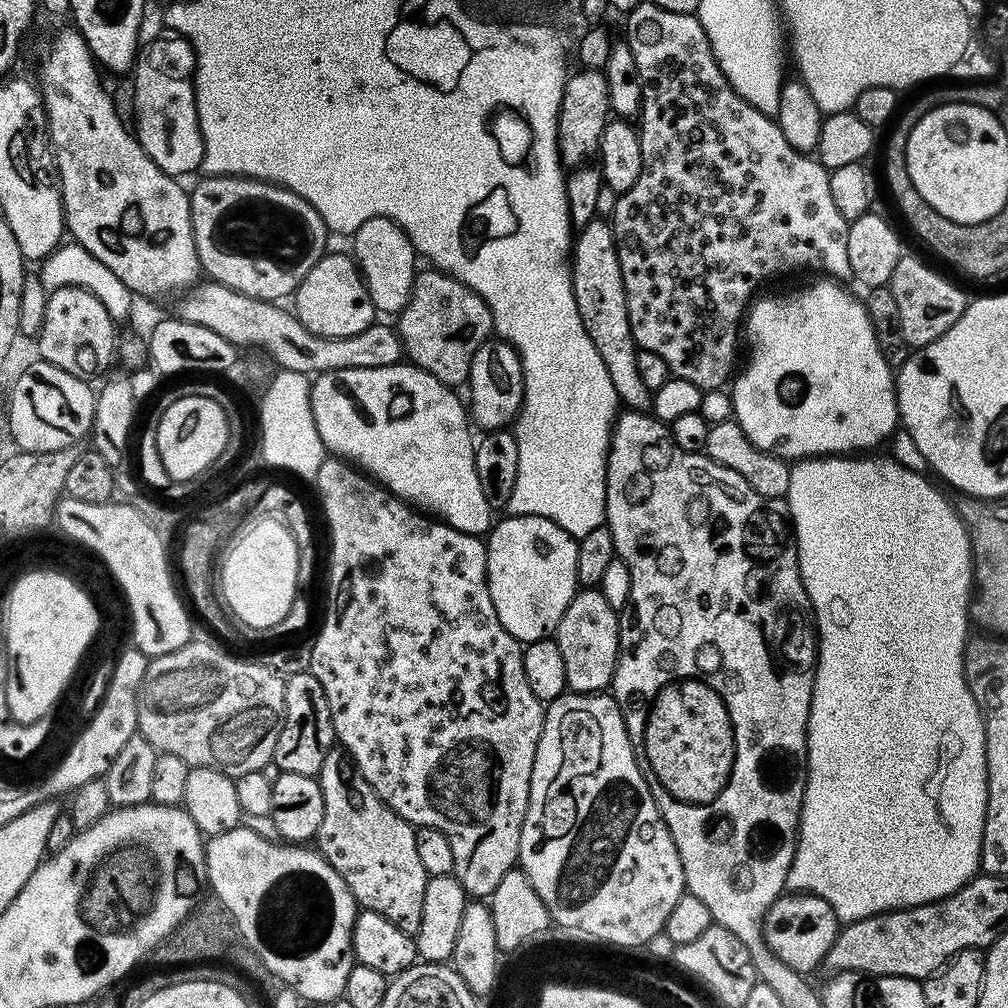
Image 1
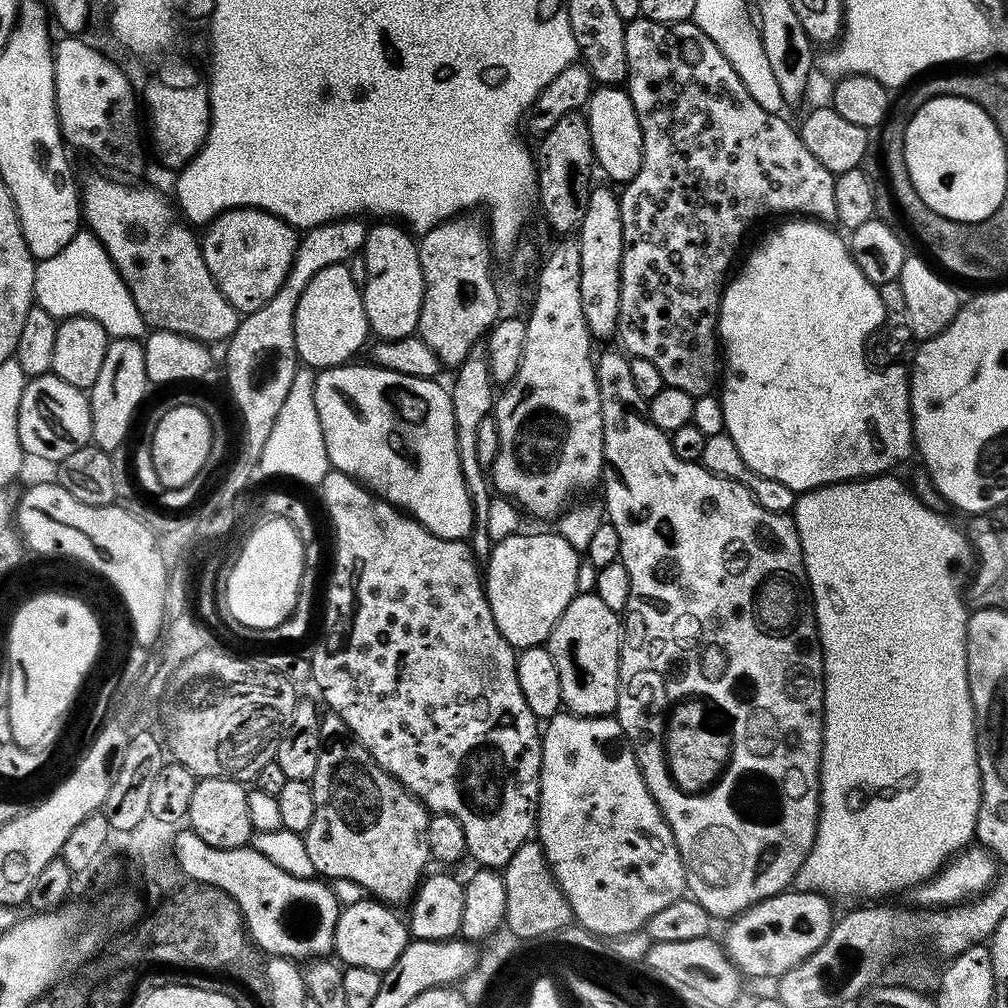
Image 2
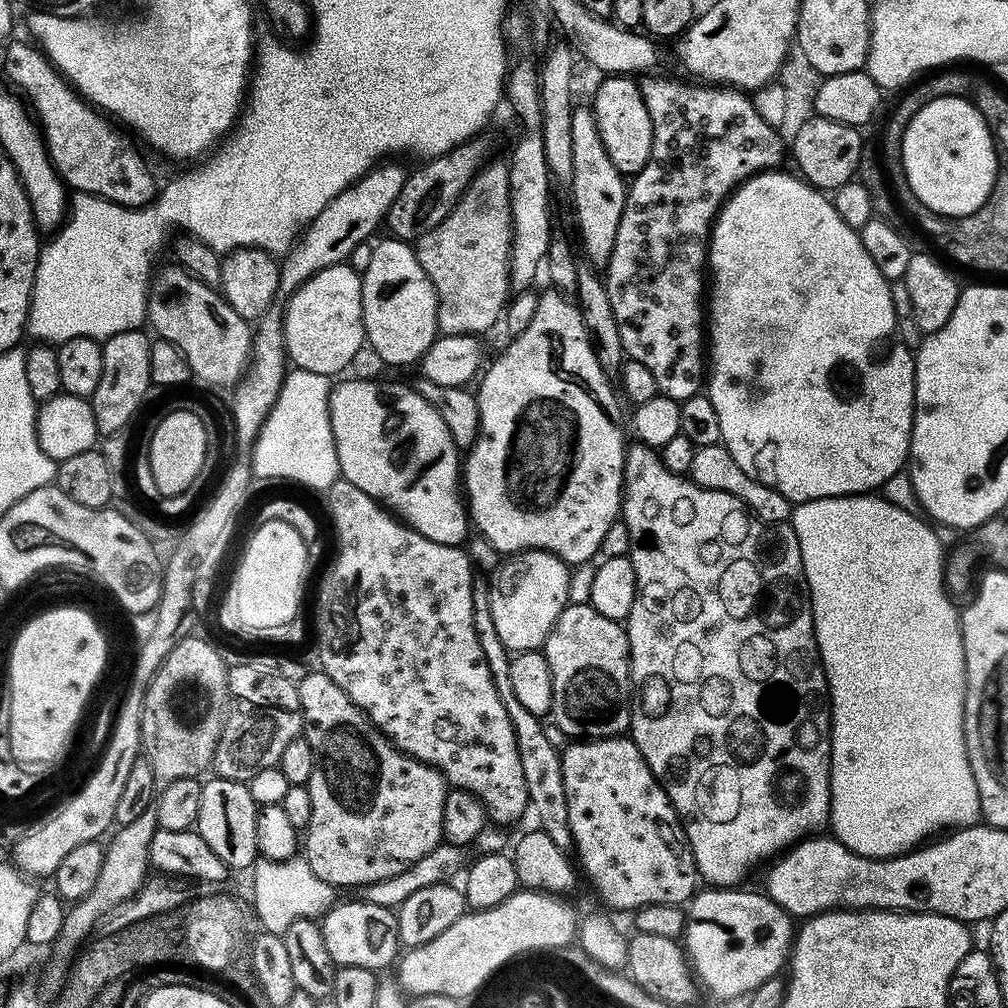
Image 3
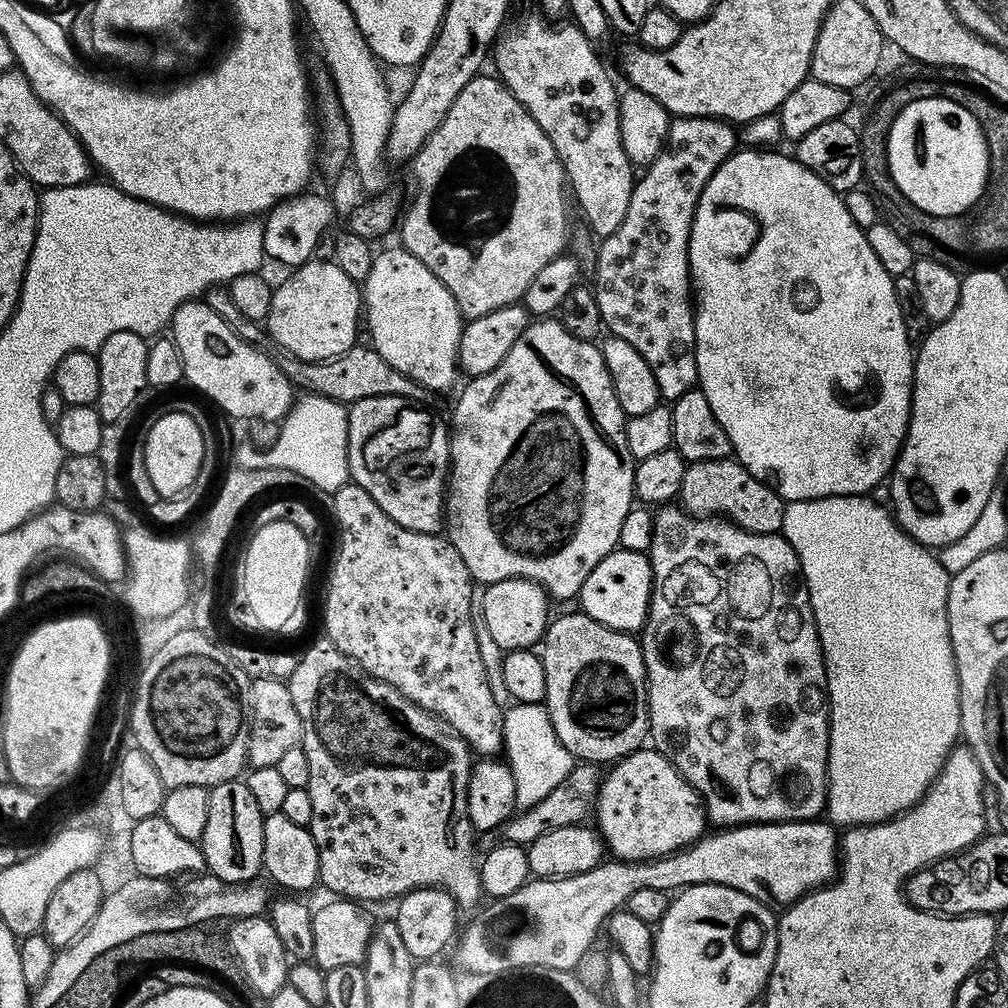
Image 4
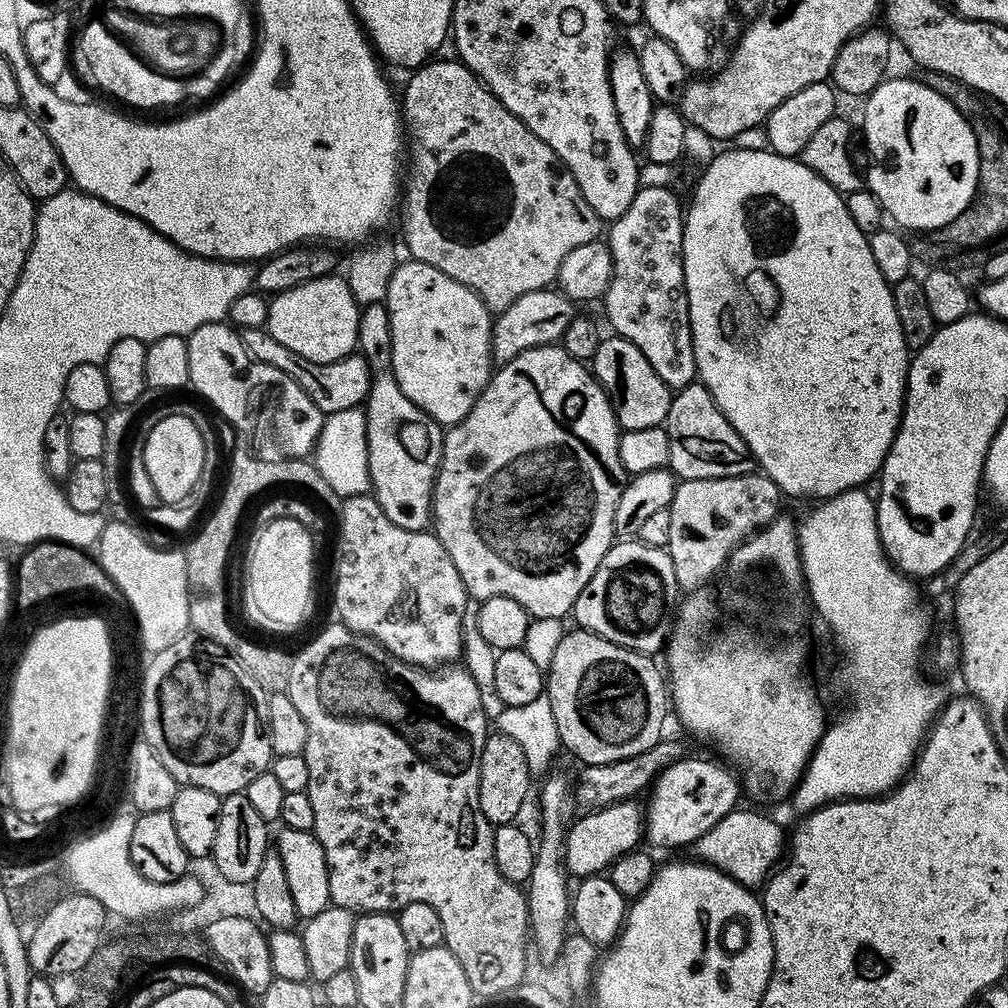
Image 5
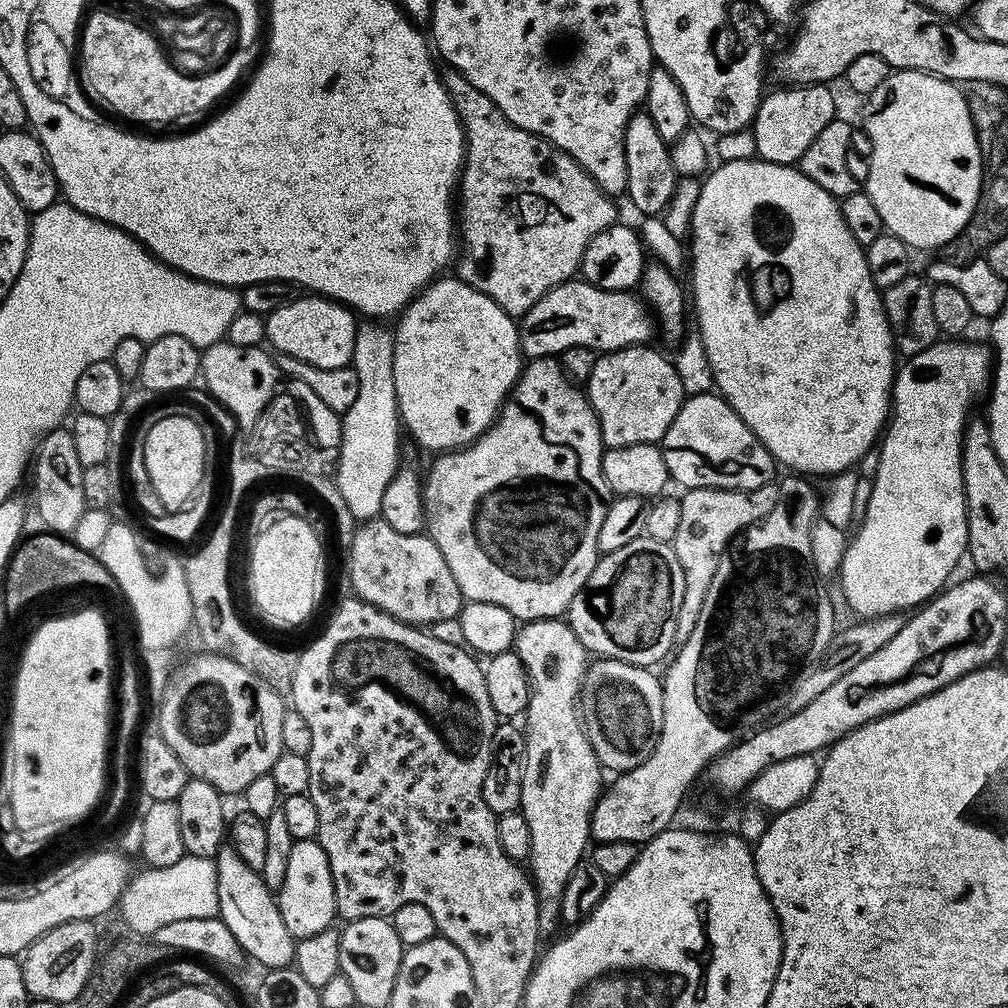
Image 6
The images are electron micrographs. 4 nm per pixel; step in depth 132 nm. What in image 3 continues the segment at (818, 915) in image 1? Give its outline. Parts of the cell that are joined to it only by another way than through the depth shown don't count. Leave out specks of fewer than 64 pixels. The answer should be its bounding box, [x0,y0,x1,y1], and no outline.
[682,887,794,1000]

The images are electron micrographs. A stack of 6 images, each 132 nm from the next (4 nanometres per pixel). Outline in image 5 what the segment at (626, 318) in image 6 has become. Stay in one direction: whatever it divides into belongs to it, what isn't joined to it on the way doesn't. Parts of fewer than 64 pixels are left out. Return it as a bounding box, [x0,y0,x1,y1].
[492,287,577,365]

